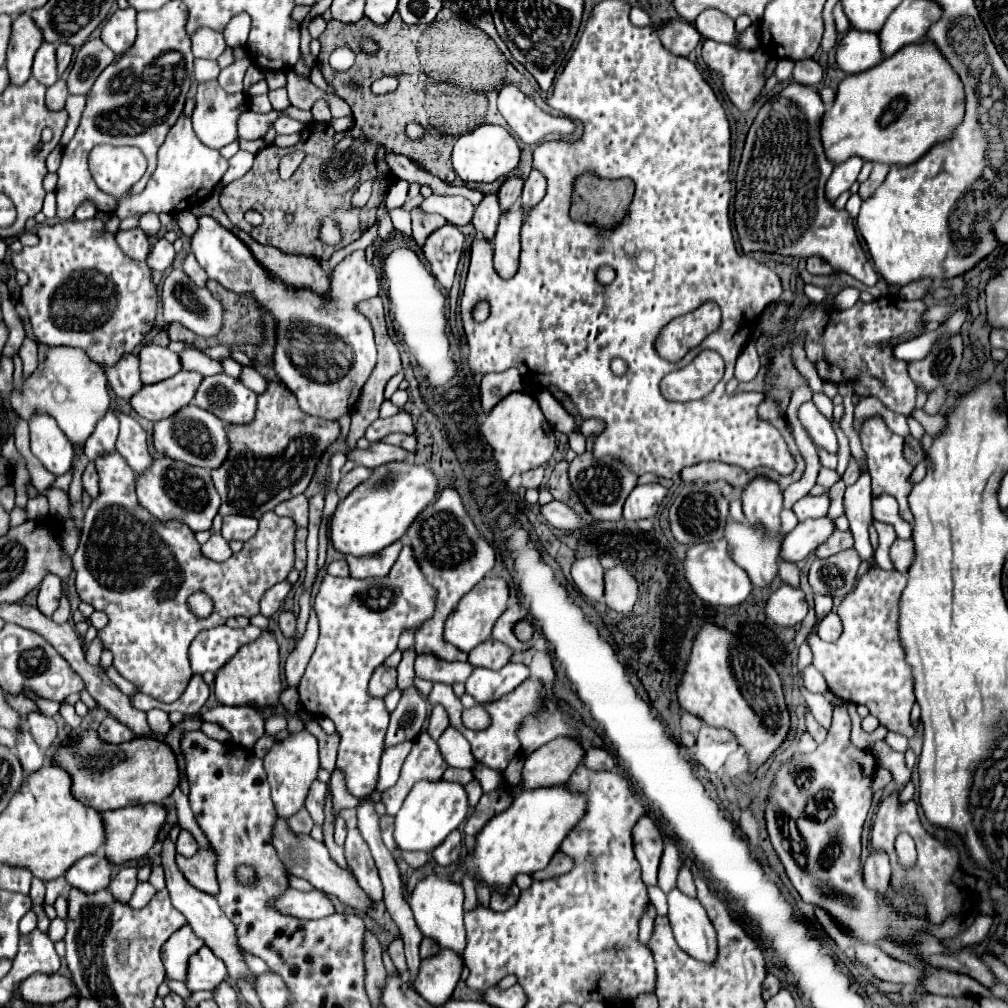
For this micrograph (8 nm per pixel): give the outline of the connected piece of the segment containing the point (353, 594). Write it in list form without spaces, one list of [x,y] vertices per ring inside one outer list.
[[[404,544],[396,564],[384,578],[334,578],[324,576],[314,598],[314,610],[320,622],[316,650],[298,684],[300,704],[310,716],[326,716],[336,724],[340,736],[336,768],[344,774],[346,788],[356,798],[374,792],[378,780],[380,756],[384,750],[384,732],[388,728],[388,710],[382,698],[368,694],[372,672],[398,648],[402,630],[416,630],[434,612],[434,592],[420,576],[412,550]]]

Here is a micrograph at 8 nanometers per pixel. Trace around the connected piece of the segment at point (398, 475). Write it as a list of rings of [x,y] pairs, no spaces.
[[[384,464],[374,468],[372,476],[356,486],[330,518],[328,538],[336,552],[348,556],[372,556],[394,540],[402,538],[412,520],[436,498],[436,478],[424,464]]]

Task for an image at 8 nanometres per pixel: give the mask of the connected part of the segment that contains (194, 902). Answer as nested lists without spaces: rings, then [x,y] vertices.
[[[170,838],[164,840],[164,848],[162,848],[162,866],[164,866],[164,874],[166,874],[166,888],[170,892],[170,900],[174,904],[176,910],[180,910],[188,924],[192,926],[192,930],[204,938],[206,946],[212,948],[212,952],[224,960],[226,968],[228,968],[228,978],[230,980],[238,980],[242,976],[246,976],[250,982],[254,982],[254,974],[250,974],[248,966],[244,964],[242,956],[240,956],[240,950],[238,950],[238,940],[236,940],[236,928],[234,924],[224,916],[222,908],[218,906],[216,898],[212,894],[206,894],[202,890],[196,890],[192,884],[188,884],[188,880],[184,878],[184,874],[176,868],[176,862],[174,862],[174,856],[176,856],[176,850],[174,850],[174,844],[170,842]]]

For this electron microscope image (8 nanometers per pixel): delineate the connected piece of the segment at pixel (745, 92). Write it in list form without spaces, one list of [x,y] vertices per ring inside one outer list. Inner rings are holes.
[[[707,39],[702,46],[702,58],[709,69],[722,74],[722,84],[728,95],[728,98],[734,102],[734,106],[740,112],[748,112],[758,94],[762,92],[764,84],[766,84],[766,66],[768,66],[768,54],[764,54],[762,50],[754,50],[754,52],[746,52],[746,50],[738,50],[738,48],[728,48],[726,44]]]

